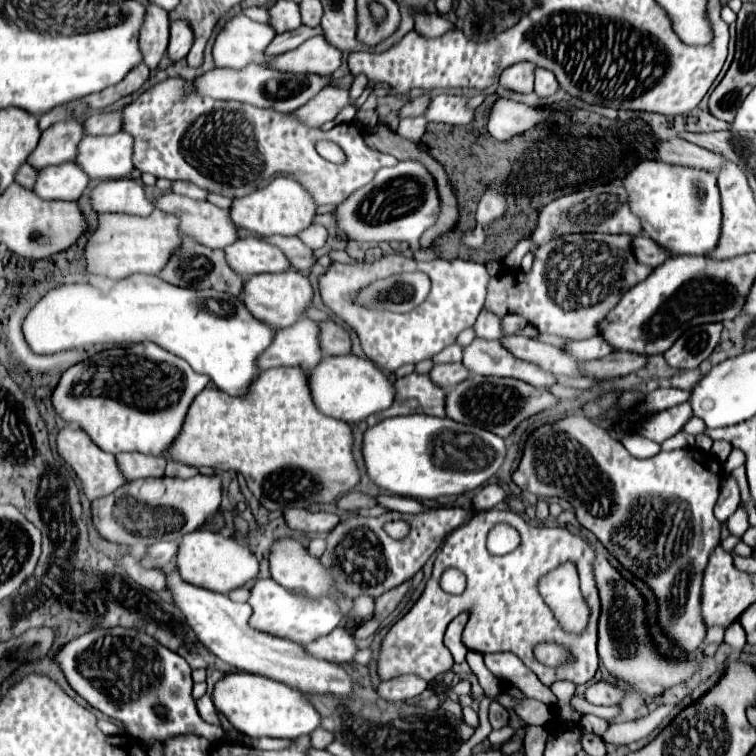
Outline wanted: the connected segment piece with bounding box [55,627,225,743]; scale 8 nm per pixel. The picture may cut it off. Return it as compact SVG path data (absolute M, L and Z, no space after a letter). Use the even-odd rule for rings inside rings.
M125 627L91 629L63 645L55 653L55 663L77 695L107 717L125 723L127 733L143 743L163 743L177 735L199 735L211 743L225 739L225 731L205 723L195 707L187 661L147 633Z

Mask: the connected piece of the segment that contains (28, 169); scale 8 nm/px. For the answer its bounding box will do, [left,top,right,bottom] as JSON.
[15,163,39,187]

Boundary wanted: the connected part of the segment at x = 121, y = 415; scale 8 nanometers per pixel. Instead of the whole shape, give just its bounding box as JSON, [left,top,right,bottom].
[53,341,209,455]

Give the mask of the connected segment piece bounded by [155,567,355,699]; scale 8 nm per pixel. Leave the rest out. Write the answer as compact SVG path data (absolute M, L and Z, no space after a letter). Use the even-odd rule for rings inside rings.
M155 567L159 571L163 571L167 575L167 591L173 595L173 603L181 609L187 625L197 633L197 639L221 661L229 663L231 667L239 669L239 671L247 671L247 673L255 673L255 675L265 675L269 679L287 683L289 687L299 689L303 695L337 695L337 697L349 697L355 699L355 683L353 677L337 663L325 661L325 659L317 659L311 653L305 653L303 645L297 645L295 641L283 639L283 637L275 637L271 633L263 633L259 629L249 627L249 617L251 617L251 607L247 603L235 603L231 601L227 595L221 593L213 593L201 587L195 587L187 581L181 579L181 575L177 573L177 567Z

